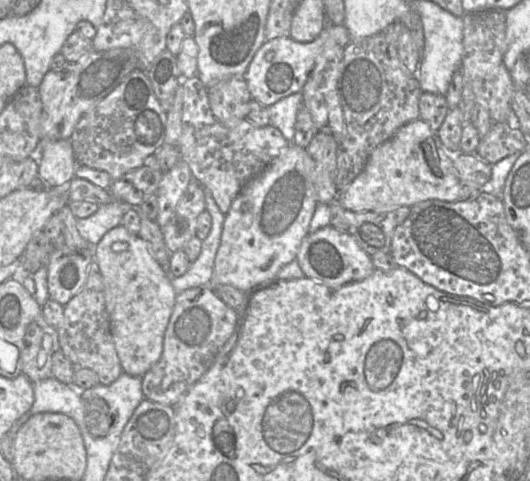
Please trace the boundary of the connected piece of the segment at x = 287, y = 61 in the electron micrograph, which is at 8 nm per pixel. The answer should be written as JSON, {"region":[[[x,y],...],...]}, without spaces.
{"region":[[[326,24],[312,42],[297,42],[291,37],[266,40],[255,53],[245,73],[245,81],[252,99],[269,107],[284,97],[301,92],[328,39],[333,39],[341,47],[345,47],[351,41],[344,25],[333,24]]]}

